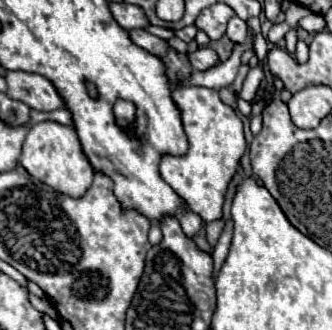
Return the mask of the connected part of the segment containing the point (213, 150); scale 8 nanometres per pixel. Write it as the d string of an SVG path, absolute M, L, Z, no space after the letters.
M199 86L175 88L171 92L171 98L181 110L183 130L187 134L189 148L181 156L163 154L159 162L159 174L185 202L187 210L199 214L205 224L221 220L227 186L235 176L239 158L247 148L243 136L243 124L233 112L233 108L229 108L219 100L217 90L199 88Z

